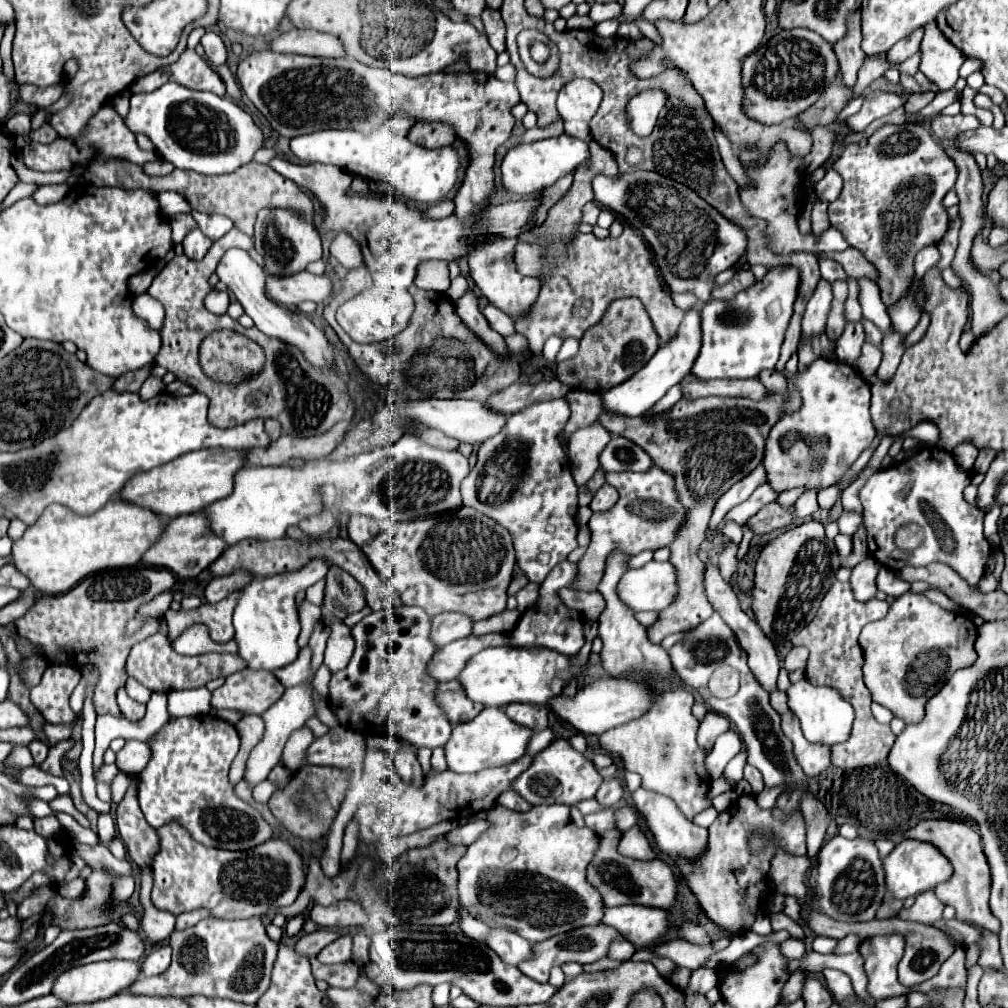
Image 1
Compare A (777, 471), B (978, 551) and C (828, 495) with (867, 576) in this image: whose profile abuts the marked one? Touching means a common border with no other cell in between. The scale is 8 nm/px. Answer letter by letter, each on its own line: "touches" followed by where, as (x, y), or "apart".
A: apart
B: touches (875, 559)
C: apart

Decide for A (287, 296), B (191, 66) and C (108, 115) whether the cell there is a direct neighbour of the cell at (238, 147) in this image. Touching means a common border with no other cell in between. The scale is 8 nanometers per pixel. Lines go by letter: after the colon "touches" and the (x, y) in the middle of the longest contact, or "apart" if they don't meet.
A: apart
B: touches (184, 86)
C: touches (128, 127)

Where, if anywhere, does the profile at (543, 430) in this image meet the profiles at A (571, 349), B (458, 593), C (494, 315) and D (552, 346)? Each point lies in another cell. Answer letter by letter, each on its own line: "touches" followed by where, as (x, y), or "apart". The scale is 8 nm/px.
A: apart
B: touches (496, 522)
C: apart
D: apart

